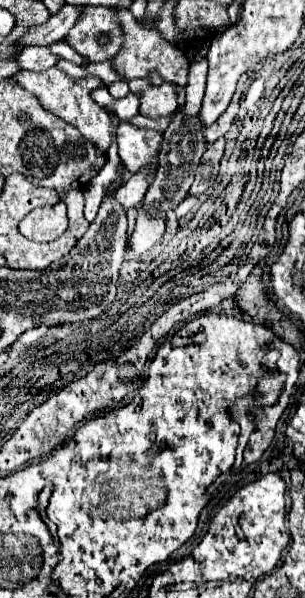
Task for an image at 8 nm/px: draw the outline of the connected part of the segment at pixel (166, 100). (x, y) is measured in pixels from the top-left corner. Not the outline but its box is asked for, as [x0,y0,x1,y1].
[130,80,178,118]

